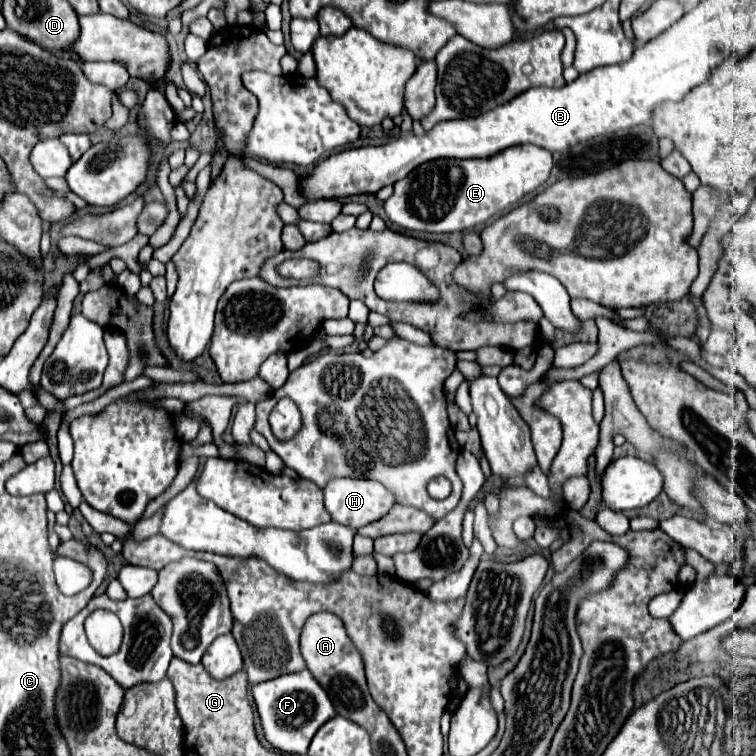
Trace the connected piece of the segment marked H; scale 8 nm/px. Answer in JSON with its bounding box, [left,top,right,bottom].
[323,478,395,530]

